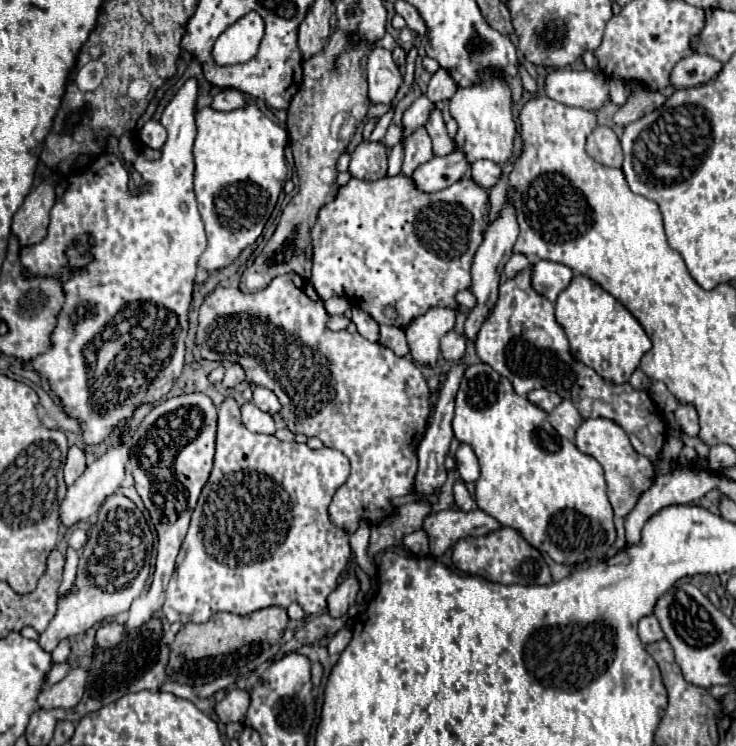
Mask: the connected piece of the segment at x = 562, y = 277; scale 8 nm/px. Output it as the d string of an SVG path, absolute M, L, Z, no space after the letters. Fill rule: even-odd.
M540 260L534 264L532 284L550 302L556 302L558 294L568 288L572 278L574 278L574 272L564 264L550 262L550 260Z

